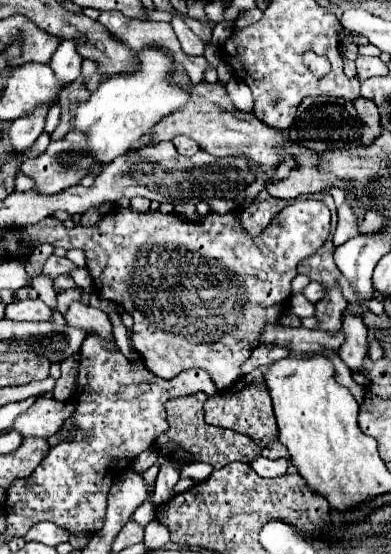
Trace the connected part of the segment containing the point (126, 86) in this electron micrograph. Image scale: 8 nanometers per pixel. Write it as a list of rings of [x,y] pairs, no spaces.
[[[160,48],[140,50],[136,72],[112,76],[110,80],[102,82],[98,90],[92,94],[92,98],[88,102],[82,102],[74,110],[72,126],[74,130],[88,132],[86,142],[90,146],[92,156],[96,156],[104,164],[112,162],[116,156],[126,154],[130,146],[142,134],[150,132],[150,128],[156,122],[160,122],[166,114],[178,110],[180,106],[184,106],[184,102],[188,102],[188,92],[168,82],[172,70],[174,70],[174,60],[164,50]]]

